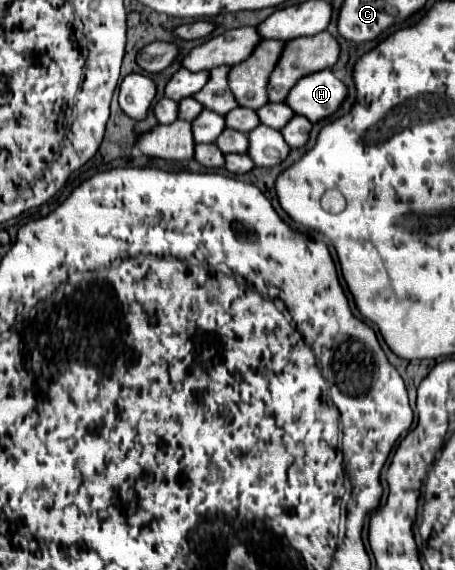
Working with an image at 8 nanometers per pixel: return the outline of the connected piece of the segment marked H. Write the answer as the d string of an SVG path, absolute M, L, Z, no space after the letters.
M322 70L298 80L298 84L290 90L286 104L310 122L320 122L336 114L346 96L346 84L338 80L332 70Z

